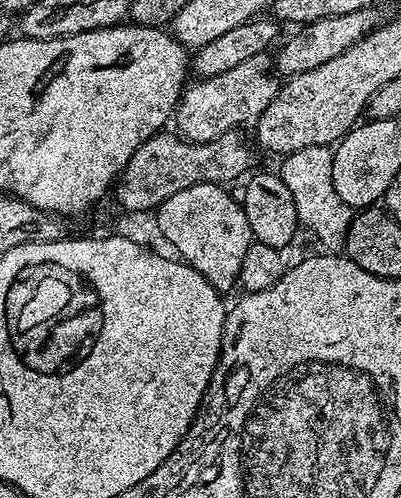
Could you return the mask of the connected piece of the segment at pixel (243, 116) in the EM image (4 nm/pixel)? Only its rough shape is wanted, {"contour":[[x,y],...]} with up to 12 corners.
{"contour":[[272,56],[192,82],[173,112],[204,143],[258,120],[276,84]]}

